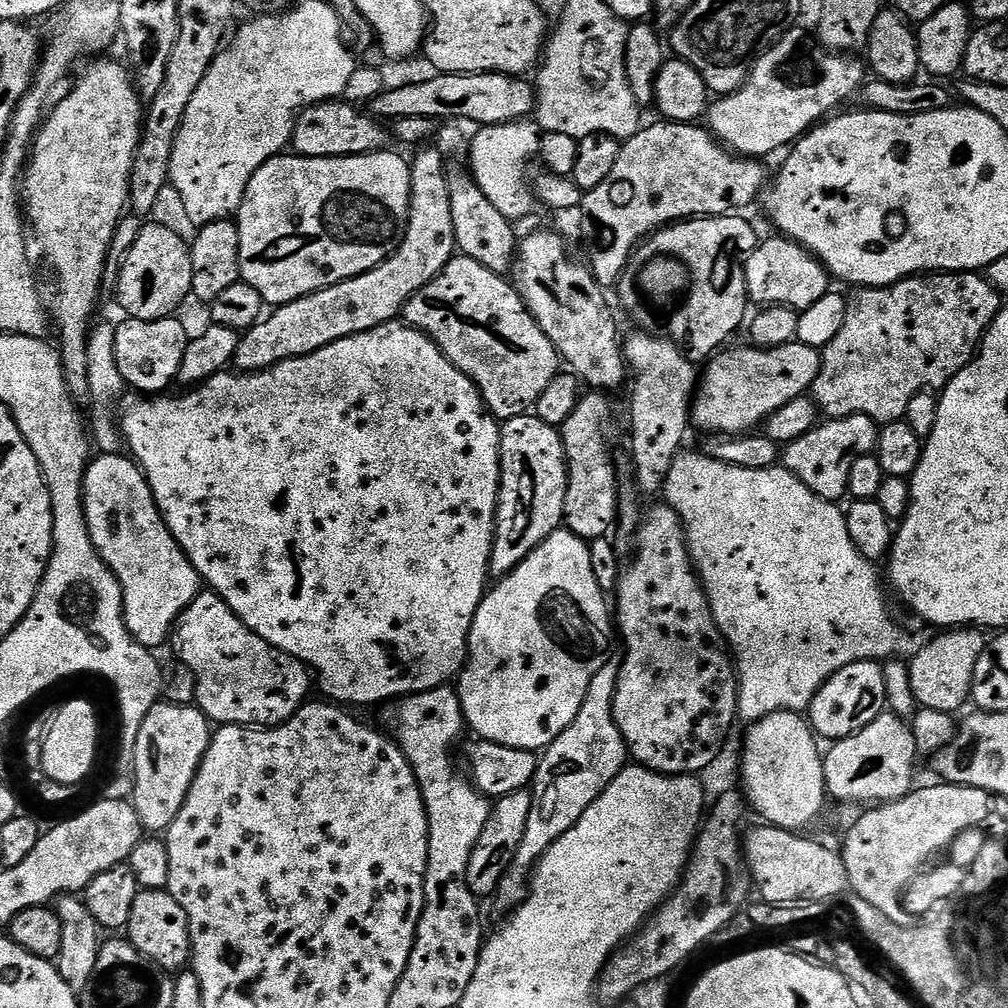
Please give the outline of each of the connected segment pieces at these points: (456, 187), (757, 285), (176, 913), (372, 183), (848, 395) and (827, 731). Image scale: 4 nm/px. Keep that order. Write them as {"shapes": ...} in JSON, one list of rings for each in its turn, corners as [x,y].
{"shapes":[[[[447,169],[448,186],[450,188],[450,218],[454,218],[454,234],[457,249],[463,255],[474,258],[486,270],[508,274],[513,271],[514,257],[518,251],[518,235],[513,221],[506,219],[500,211],[494,210],[490,198],[482,194],[482,190],[467,171]]],[[[773,235],[773,240],[761,239],[744,262],[744,281],[748,298],[756,306],[780,306],[803,310],[814,306],[818,298],[830,291],[830,273],[807,248],[783,235]]],[[[141,890],[134,898],[134,910],[126,929],[126,939],[148,960],[169,974],[189,967],[192,959],[192,939],[186,922],[186,910],[174,902],[167,890]]],[[[392,151],[326,158],[281,154],[250,178],[238,213],[240,279],[258,290],[265,305],[289,304],[374,270],[391,256],[408,227],[412,173],[409,161]]],[[[979,271],[917,274],[907,276],[897,284],[888,284],[885,288],[860,288],[853,292],[856,293],[847,297],[848,309],[846,310],[846,319],[842,321],[842,330],[838,330],[837,336],[834,337],[834,342],[830,342],[822,350],[818,378],[814,378],[810,395],[816,401],[817,409],[823,415],[825,412],[825,417],[868,416],[880,426],[891,424],[894,420],[904,420],[906,406],[910,402],[910,398],[914,398],[914,394],[944,389],[972,361],[972,357],[976,355],[980,347],[981,340],[988,332],[988,327],[995,322],[996,316],[1002,307],[1002,301],[1000,301],[1002,300],[1001,293],[997,292]]],[[[863,660],[850,666],[842,666],[842,670],[834,673],[820,687],[806,710],[806,719],[817,737],[825,736],[828,742],[835,742],[853,736],[858,730],[874,722],[874,718],[885,711],[887,703],[883,667],[875,660]]]]}

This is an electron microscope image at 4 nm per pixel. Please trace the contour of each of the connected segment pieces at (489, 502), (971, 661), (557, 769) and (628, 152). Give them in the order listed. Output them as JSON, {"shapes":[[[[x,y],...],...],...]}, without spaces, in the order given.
{"shapes":[[[[393,322],[393,323],[390,323],[390,324],[379,324],[379,325],[378,325],[378,326],[377,326],[377,327],[376,327],[376,328],[371,328],[371,329],[370,329],[370,330],[366,330],[366,331],[365,331],[365,332],[359,332],[359,333],[358,333],[358,334],[354,334],[354,335],[353,335],[353,336],[351,336],[351,337],[350,337],[350,338],[342,338],[342,339],[341,339],[341,340],[339,340],[339,341],[338,341],[338,342],[330,342],[330,346],[326,346],[326,347],[323,347],[323,348],[322,348],[322,350],[318,350],[318,351],[315,351],[315,352],[314,352],[314,354],[310,354],[310,355],[304,355],[304,356],[299,356],[299,357],[298,357],[298,358],[296,358],[296,359],[286,359],[286,360],[283,360],[283,361],[282,361],[282,362],[280,362],[280,363],[278,363],[278,364],[276,364],[276,365],[275,365],[275,366],[274,366],[274,367],[270,367],[270,368],[268,368],[268,369],[267,369],[267,370],[265,370],[265,371],[260,371],[260,372],[252,372],[252,373],[241,373],[241,372],[240,372],[240,373],[238,373],[238,372],[237,372],[237,371],[234,371],[234,370],[225,370],[225,371],[222,371],[222,372],[220,372],[220,373],[218,373],[218,375],[214,375],[214,376],[211,376],[211,377],[210,377],[210,379],[208,379],[208,380],[205,380],[205,381],[204,381],[204,383],[202,383],[202,384],[201,384],[201,385],[197,385],[197,386],[196,386],[196,387],[195,387],[195,388],[194,388],[194,389],[191,389],[191,390],[190,390],[190,391],[187,391],[187,392],[190,392],[190,393],[188,393],[188,394],[186,394],[186,395],[184,395],[184,396],[183,396],[183,397],[182,397],[182,398],[181,398],[181,399],[178,399],[178,398],[170,398],[170,397],[171,397],[171,396],[158,396],[158,397],[155,397],[155,398],[140,398],[140,401],[138,401],[138,402],[136,402],[136,403],[134,403],[134,404],[132,404],[132,405],[130,405],[130,406],[129,406],[129,407],[128,407],[128,408],[127,408],[127,409],[126,409],[126,410],[125,410],[125,412],[124,412],[124,417],[122,417],[122,418],[121,418],[121,416],[120,416],[120,417],[119,417],[119,420],[118,420],[118,427],[119,427],[119,430],[120,430],[120,434],[121,434],[121,435],[122,435],[122,437],[123,437],[123,443],[124,443],[124,444],[125,444],[125,445],[126,445],[126,448],[127,448],[127,451],[128,451],[128,452],[129,452],[129,453],[131,453],[131,455],[132,455],[132,456],[133,456],[133,457],[135,457],[135,459],[136,459],[136,460],[137,460],[137,461],[138,461],[138,463],[139,463],[139,465],[140,465],[140,467],[141,467],[141,468],[143,468],[143,469],[144,469],[144,474],[145,474],[145,476],[147,476],[147,477],[148,477],[148,479],[149,479],[149,481],[152,481],[152,482],[154,482],[154,491],[155,491],[155,493],[156,493],[156,495],[157,495],[157,498],[156,498],[156,505],[157,505],[157,506],[158,506],[158,507],[160,507],[160,509],[161,509],[161,510],[163,510],[163,511],[164,511],[164,512],[165,512],[165,513],[168,513],[168,512],[172,512],[172,516],[173,516],[173,517],[172,517],[172,516],[171,516],[171,519],[172,519],[172,520],[173,520],[173,521],[174,521],[174,523],[173,523],[173,524],[172,524],[172,525],[171,525],[171,529],[172,529],[172,537],[173,537],[173,538],[175,538],[175,539],[176,539],[176,540],[177,540],[177,542],[179,542],[179,544],[180,544],[180,548],[181,548],[181,550],[182,550],[182,551],[183,551],[183,552],[185,552],[185,553],[186,553],[186,555],[188,555],[188,561],[190,561],[190,563],[192,563],[192,565],[193,565],[193,566],[195,566],[195,567],[196,567],[196,569],[198,569],[198,570],[199,570],[199,571],[200,571],[200,579],[201,579],[201,581],[204,581],[204,582],[206,582],[206,584],[207,584],[207,587],[208,587],[208,588],[209,588],[209,589],[211,589],[211,591],[213,591],[213,592],[215,592],[215,593],[216,593],[216,595],[217,595],[217,596],[220,596],[220,597],[221,597],[221,598],[222,598],[222,599],[224,599],[224,601],[225,601],[225,602],[226,602],[226,603],[228,603],[228,605],[229,605],[229,606],[230,606],[230,610],[231,610],[231,611],[232,611],[232,613],[234,613],[234,615],[235,615],[235,616],[236,616],[236,617],[238,617],[238,618],[239,618],[239,619],[240,619],[240,620],[241,620],[241,622],[242,622],[242,623],[243,623],[243,624],[244,624],[244,625],[245,625],[245,626],[247,626],[247,627],[248,627],[248,629],[249,629],[249,630],[250,630],[250,631],[252,631],[252,633],[254,633],[254,634],[255,634],[255,635],[256,635],[256,636],[261,636],[261,638],[262,638],[262,639],[263,639],[263,640],[265,640],[265,641],[266,641],[266,642],[270,642],[270,646],[274,646],[274,647],[275,647],[275,648],[277,648],[277,649],[278,649],[278,650],[282,650],[282,651],[283,651],[283,652],[285,652],[285,653],[286,653],[286,654],[290,654],[290,655],[291,655],[291,656],[293,656],[293,658],[295,658],[295,659],[296,659],[296,660],[300,660],[300,661],[302,661],[302,662],[303,662],[303,663],[304,663],[304,664],[305,664],[305,665],[306,665],[306,666],[307,666],[307,667],[308,667],[308,668],[309,668],[309,669],[311,669],[311,671],[312,671],[312,672],[313,672],[313,673],[315,673],[315,675],[316,675],[316,672],[317,672],[317,674],[318,674],[318,675],[320,675],[320,688],[321,688],[321,690],[322,690],[322,691],[324,691],[324,692],[325,692],[325,694],[326,694],[326,695],[328,695],[328,696],[329,696],[329,697],[328,697],[328,696],[325,696],[325,697],[327,697],[327,699],[328,699],[328,700],[329,700],[329,701],[332,701],[332,702],[335,702],[335,703],[336,703],[336,704],[337,704],[337,705],[340,705],[340,706],[352,706],[352,705],[348,705],[348,704],[380,704],[380,703],[382,703],[382,702],[383,702],[383,700],[392,700],[392,699],[394,699],[394,700],[393,700],[393,701],[395,701],[395,700],[396,700],[396,699],[397,699],[397,698],[403,698],[403,697],[405,697],[405,696],[412,696],[412,695],[413,695],[413,694],[415,694],[415,692],[425,692],[425,691],[426,691],[426,690],[430,690],[430,689],[431,689],[431,688],[439,688],[439,687],[441,687],[441,686],[444,686],[444,685],[447,685],[447,684],[448,684],[448,683],[449,683],[449,681],[451,681],[451,680],[448,680],[448,679],[450,679],[450,678],[451,678],[451,676],[452,676],[452,675],[453,675],[453,676],[452,676],[452,679],[453,679],[453,677],[455,677],[455,676],[456,676],[456,675],[457,675],[457,673],[459,673],[459,672],[460,672],[460,671],[461,671],[461,669],[463,669],[463,666],[464,666],[464,662],[465,662],[465,660],[467,660],[467,658],[468,658],[468,635],[469,635],[469,634],[470,634],[470,630],[471,630],[471,629],[472,629],[472,620],[473,620],[473,619],[474,619],[474,617],[475,617],[475,616],[476,616],[476,611],[477,611],[477,610],[478,610],[478,606],[479,606],[479,605],[480,605],[480,603],[481,603],[481,602],[483,602],[483,601],[484,601],[484,594],[485,594],[485,591],[486,591],[486,589],[487,589],[487,588],[488,588],[488,587],[489,587],[489,584],[490,584],[490,565],[491,565],[491,563],[492,563],[492,539],[493,539],[493,538],[495,538],[495,537],[496,537],[496,495],[497,495],[497,494],[498,494],[498,490],[499,490],[499,489],[500,489],[500,424],[499,424],[499,423],[498,423],[498,421],[497,421],[497,419],[496,419],[496,417],[495,417],[495,416],[493,416],[493,415],[492,415],[492,413],[491,413],[491,412],[489,412],[489,411],[488,411],[488,409],[487,409],[487,408],[485,408],[485,406],[484,406],[484,399],[483,399],[483,398],[482,398],[482,397],[481,397],[481,396],[480,396],[480,392],[479,392],[479,390],[478,390],[478,389],[476,389],[476,383],[474,383],[474,381],[473,381],[473,380],[472,380],[472,379],[471,379],[471,378],[470,378],[470,377],[468,377],[468,376],[467,376],[467,375],[466,375],[466,374],[462,374],[462,370],[458,370],[458,369],[457,369],[457,368],[456,368],[456,367],[455,367],[455,366],[453,366],[453,364],[452,364],[452,363],[451,363],[451,362],[450,362],[450,361],[448,361],[448,359],[446,359],[446,357],[444,357],[444,355],[443,355],[443,354],[442,354],[442,350],[441,350],[441,349],[440,349],[440,347],[438,347],[438,345],[437,345],[437,344],[436,344],[436,343],[434,343],[434,342],[433,342],[433,340],[431,340],[431,338],[429,338],[429,336],[425,336],[425,335],[424,335],[424,333],[423,333],[423,332],[419,332],[419,330],[418,330],[418,329],[416,329],[416,328],[409,328],[409,327],[408,327],[408,325],[407,325],[407,324],[405,324],[405,323],[403,323],[403,322]]],[[[971,626],[941,631],[933,635],[926,647],[910,660],[910,682],[919,707],[953,714],[969,703],[972,694],[974,666],[984,653],[986,636]]],[[[605,662],[590,678],[590,690],[586,690],[586,698],[582,702],[578,714],[574,714],[574,722],[554,738],[549,748],[543,749],[536,765],[536,777],[530,785],[532,805],[526,818],[526,834],[522,834],[522,842],[518,842],[518,850],[512,859],[512,865],[506,870],[502,882],[496,887],[494,903],[504,911],[511,913],[524,902],[528,896],[530,877],[535,869],[536,861],[566,834],[586,814],[586,810],[614,782],[614,778],[629,763],[628,748],[624,744],[622,734],[614,722],[612,699],[616,689],[616,676],[620,665],[616,662]]],[[[659,122],[660,124],[652,124],[641,127],[640,131],[635,132],[629,140],[623,141],[620,145],[620,153],[618,154],[618,162],[614,162],[614,170],[610,170],[610,178],[606,178],[606,182],[602,182],[602,186],[594,186],[592,192],[583,193],[583,200],[579,204],[578,214],[580,214],[580,232],[584,235],[584,240],[588,243],[588,260],[590,271],[593,278],[604,289],[608,290],[612,284],[615,285],[619,281],[624,267],[628,265],[628,261],[634,249],[645,238],[652,235],[653,232],[670,224],[691,220],[693,218],[707,218],[709,216],[726,216],[735,213],[737,210],[744,210],[747,204],[752,204],[756,200],[756,195],[763,193],[766,188],[766,180],[764,184],[764,168],[759,159],[745,158],[733,154],[723,144],[719,143],[715,136],[707,127],[697,126],[695,123],[690,124],[674,124],[671,122]]]]}

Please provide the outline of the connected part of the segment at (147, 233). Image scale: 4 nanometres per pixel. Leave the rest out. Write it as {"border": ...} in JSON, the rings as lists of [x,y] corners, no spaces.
{"border":[[[149,222],[144,225],[144,229],[138,234],[138,242],[134,242],[134,246],[130,250],[130,254],[126,254],[124,264],[120,267],[120,281],[116,283],[115,299],[120,299],[120,304],[125,308],[127,315],[133,320],[167,320],[173,315],[172,312],[184,299],[189,299],[192,290],[192,254],[190,251],[189,241],[183,240],[178,233],[172,228],[167,228],[164,224],[156,224],[157,222]]]}

